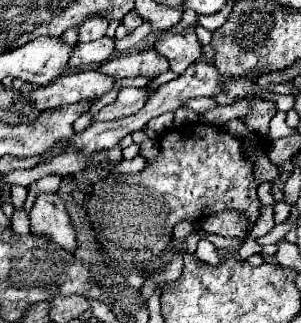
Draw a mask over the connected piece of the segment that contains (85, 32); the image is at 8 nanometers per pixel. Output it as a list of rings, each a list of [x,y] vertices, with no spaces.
[[[92,16],[92,20],[86,20],[86,22],[80,26],[78,42],[96,40],[96,38],[100,38],[100,36],[106,34],[106,28],[108,28],[108,20],[100,20],[100,16]]]

